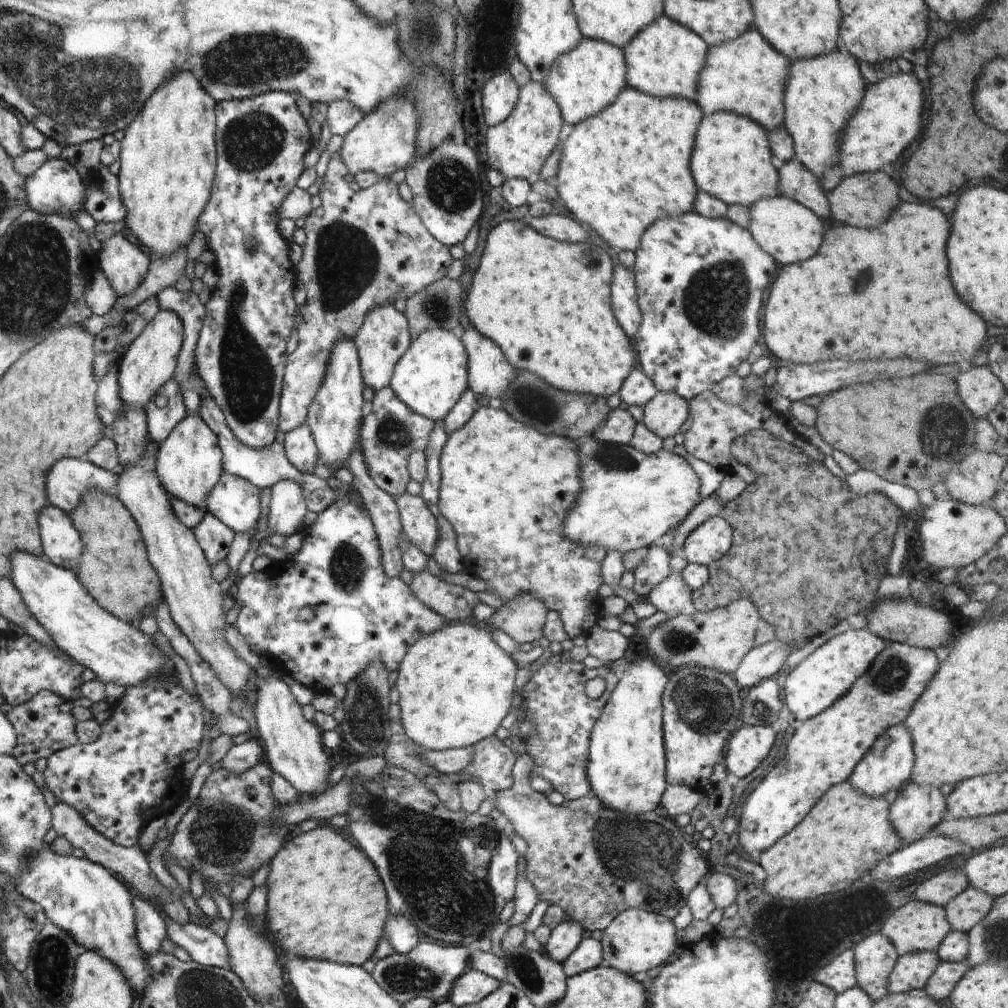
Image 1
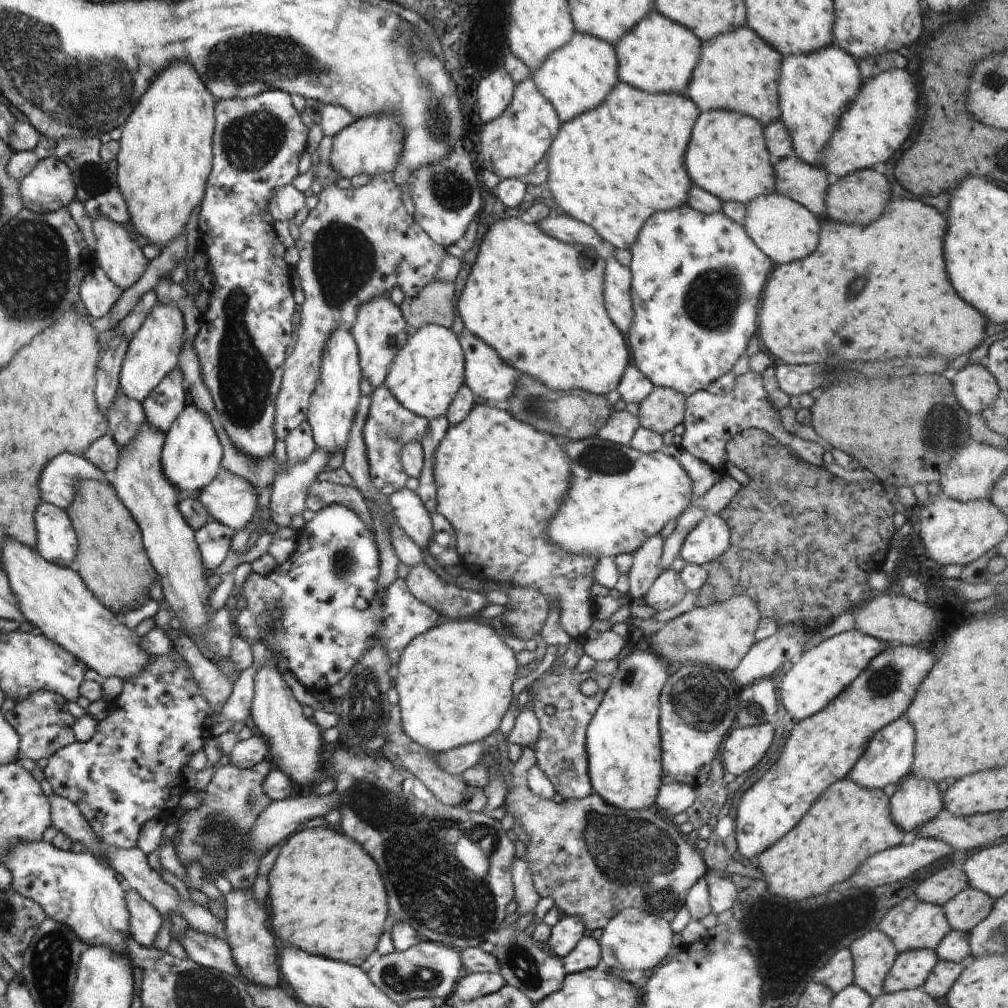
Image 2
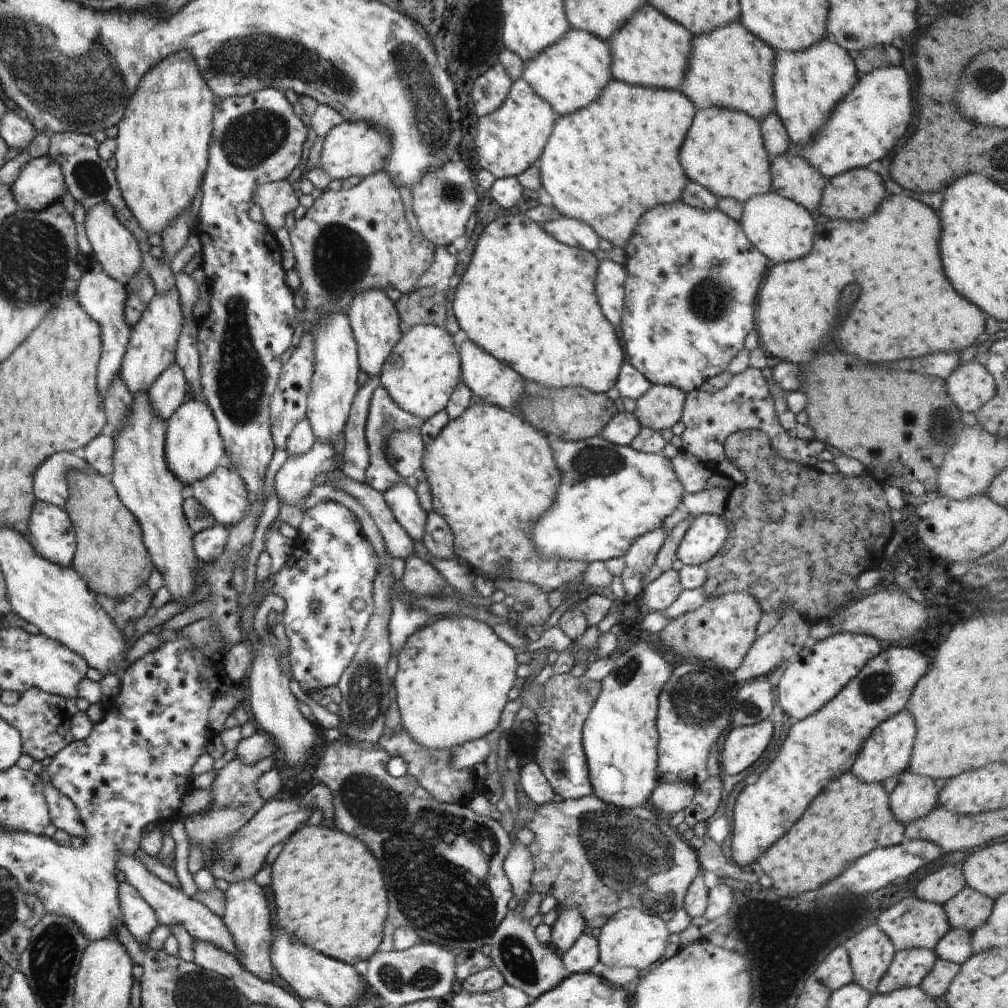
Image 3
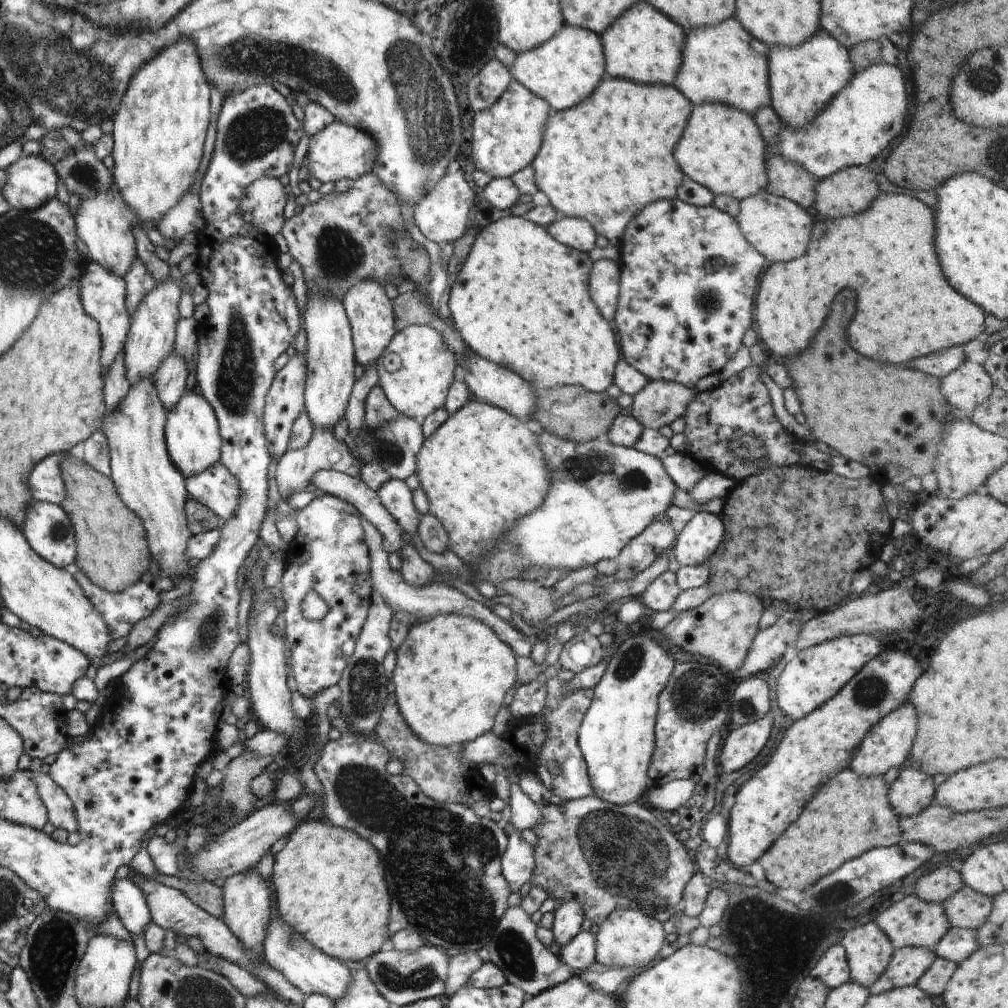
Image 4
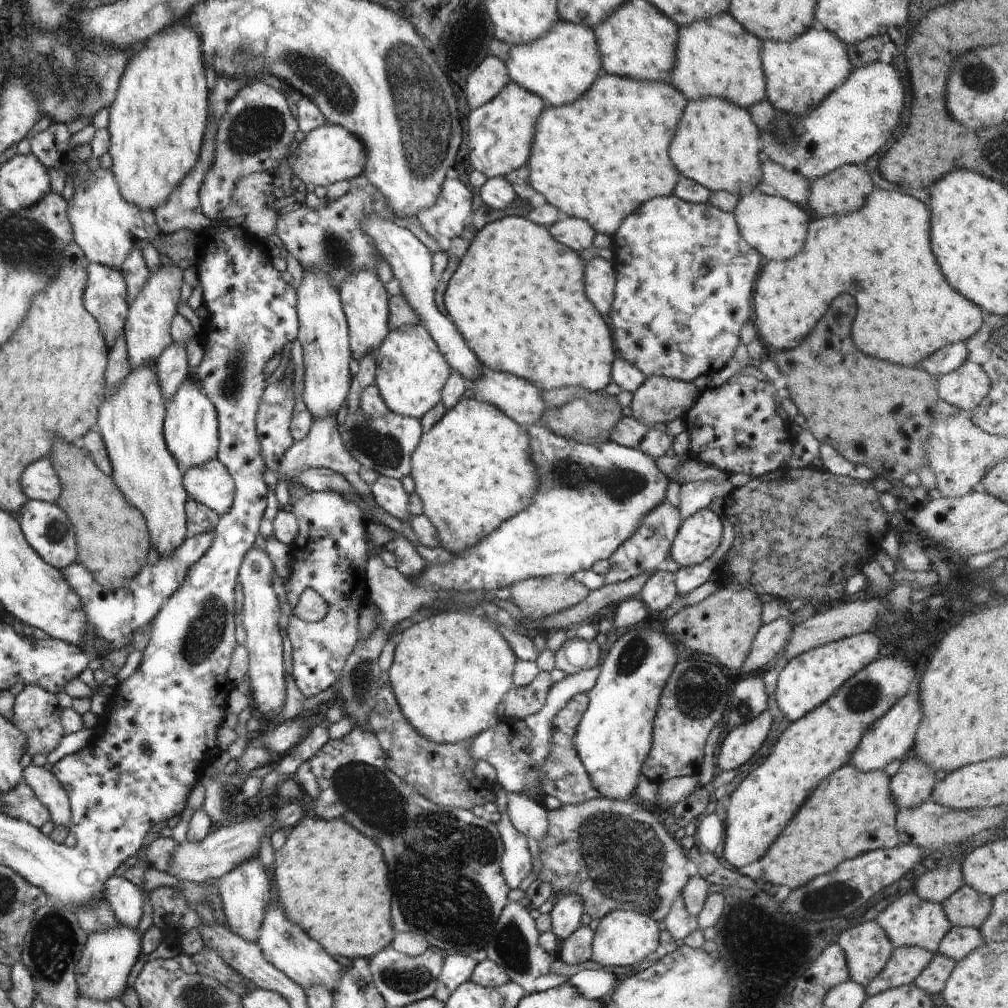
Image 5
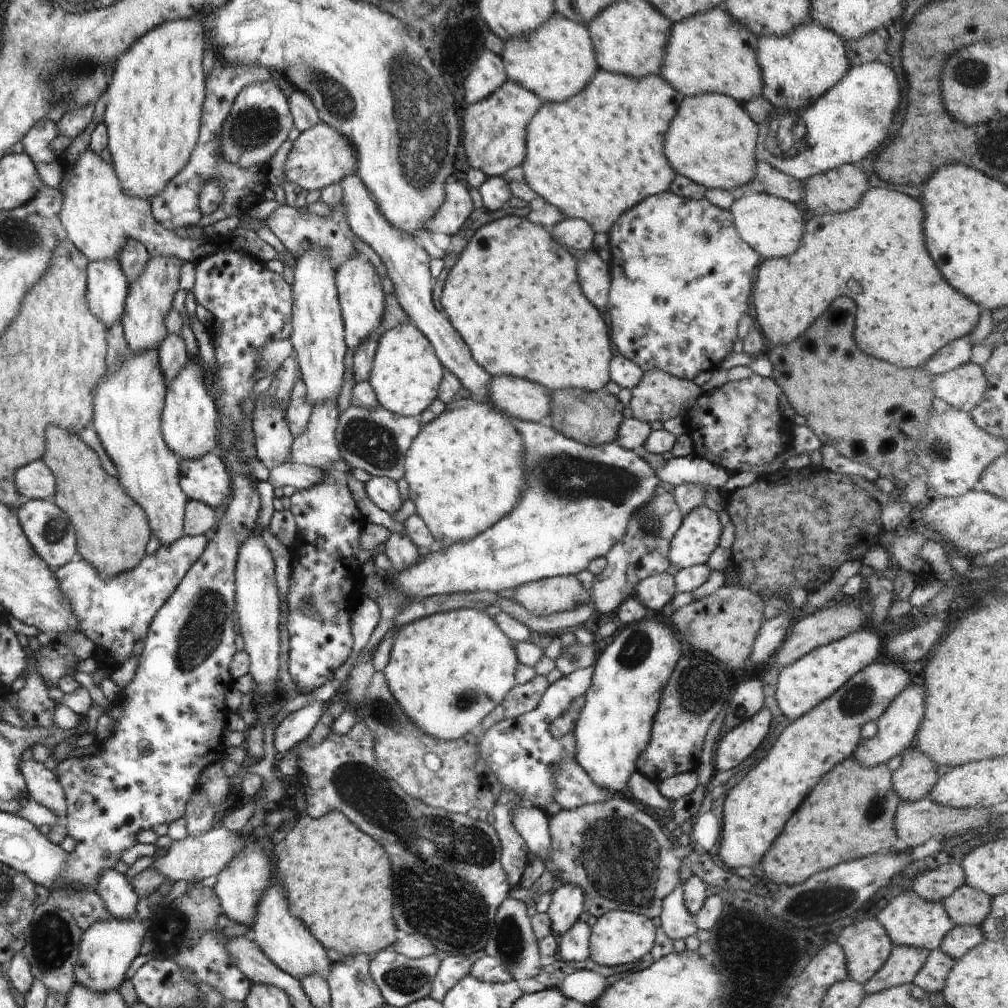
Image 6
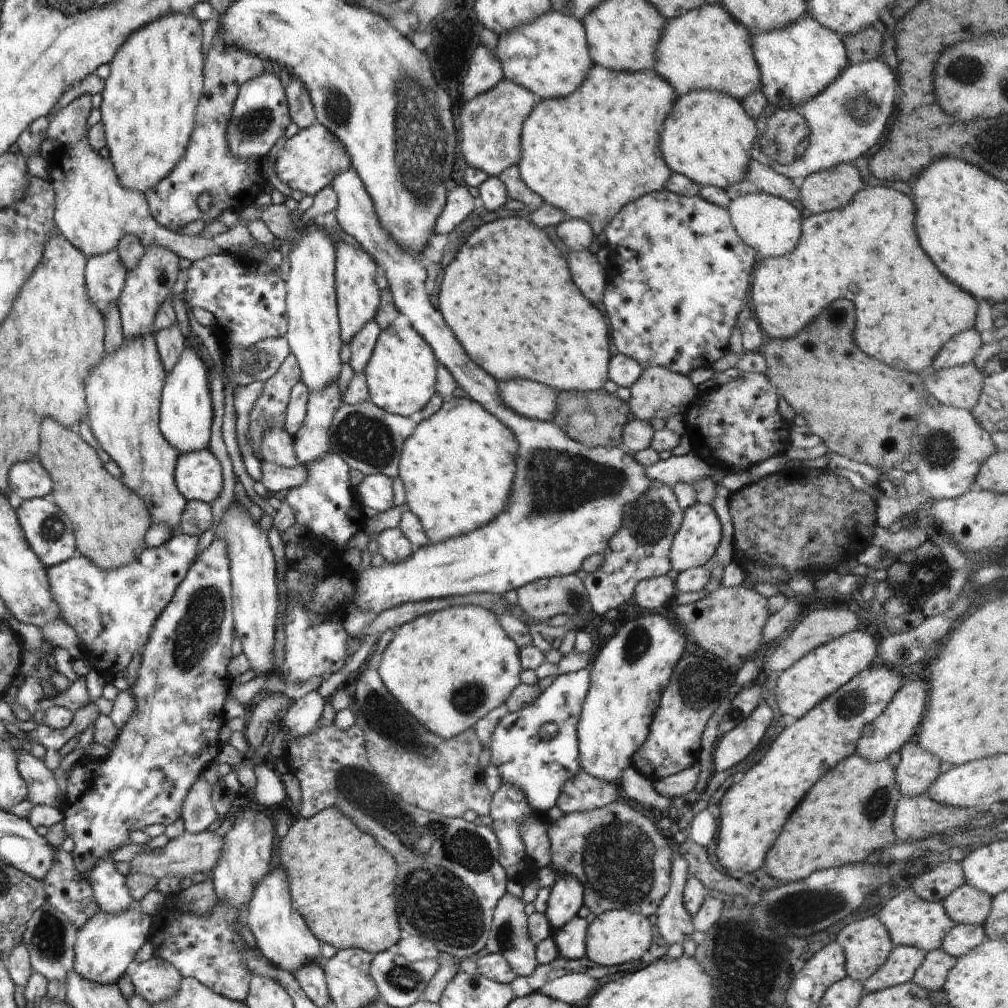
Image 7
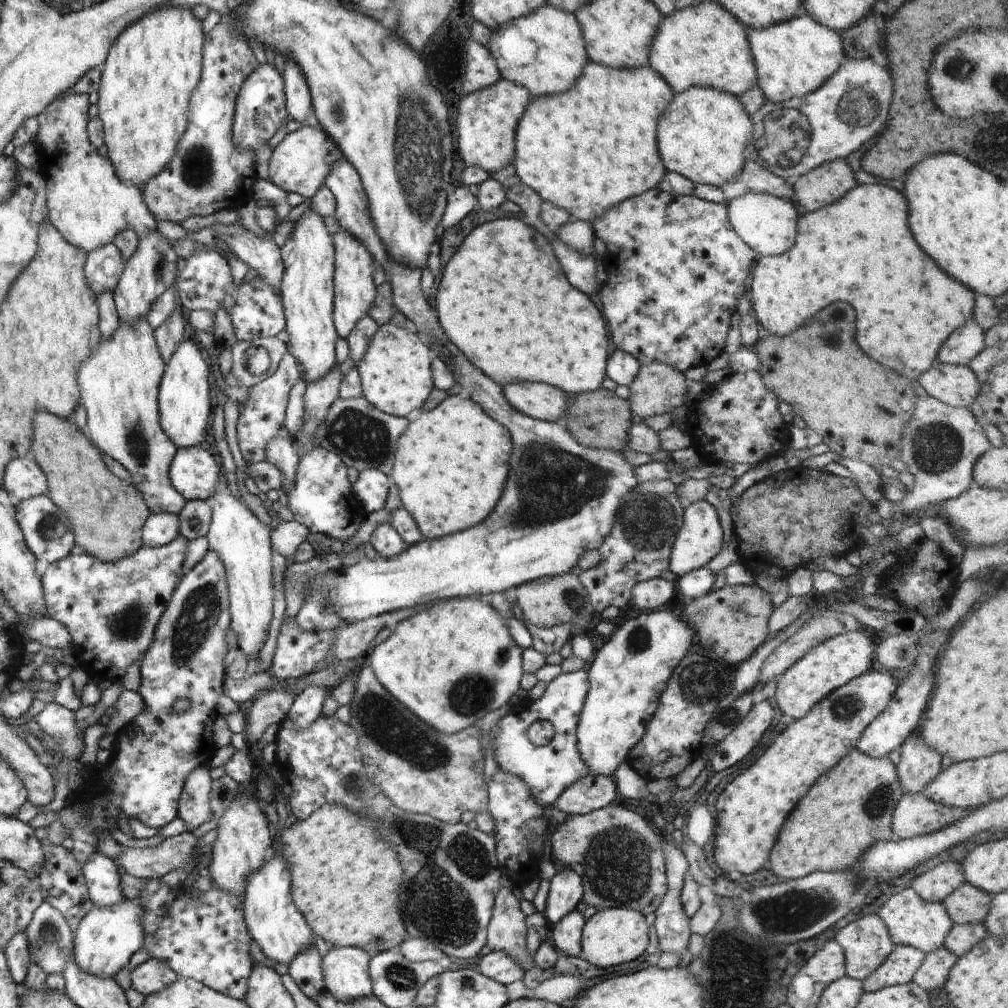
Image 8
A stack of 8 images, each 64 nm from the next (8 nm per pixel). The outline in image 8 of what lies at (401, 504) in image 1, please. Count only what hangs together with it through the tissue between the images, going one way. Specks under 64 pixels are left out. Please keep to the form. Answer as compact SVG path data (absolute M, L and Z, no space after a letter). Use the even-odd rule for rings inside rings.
M376 468L362 470L358 479L351 484L352 492L365 514L384 509L384 502L392 482L388 475Z

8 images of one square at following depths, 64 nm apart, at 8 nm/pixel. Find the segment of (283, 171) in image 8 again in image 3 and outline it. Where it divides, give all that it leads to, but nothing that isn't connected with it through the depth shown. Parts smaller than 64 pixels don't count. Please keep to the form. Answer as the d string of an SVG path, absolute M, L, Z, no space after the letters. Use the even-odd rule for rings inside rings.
M345 121L330 128L328 134L324 136L318 164L332 180L344 180L351 177L362 179L382 171L389 151L390 138L386 130L380 130L380 126L370 126L364 122Z

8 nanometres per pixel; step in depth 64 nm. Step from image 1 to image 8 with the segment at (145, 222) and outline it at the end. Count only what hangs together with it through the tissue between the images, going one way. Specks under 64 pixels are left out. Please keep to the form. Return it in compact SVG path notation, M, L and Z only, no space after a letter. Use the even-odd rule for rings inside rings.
M160 6L156 8L150 16L142 18L140 22L128 26L124 34L120 34L118 40L115 41L108 54L107 62L101 69L100 88L98 89L98 118L103 124L104 143L108 147L108 156L115 163L116 171L119 179L124 182L130 182L133 186L144 186L146 182L152 181L156 174L160 174L164 170L164 166L168 166L168 162L172 160L176 151L176 144L180 141L180 136L186 132L188 126L188 102L190 102L190 94L196 90L198 82L200 82L201 71L203 66L203 47L205 42L205 34L203 32L203 22L194 16L192 9L178 8L178 6Z

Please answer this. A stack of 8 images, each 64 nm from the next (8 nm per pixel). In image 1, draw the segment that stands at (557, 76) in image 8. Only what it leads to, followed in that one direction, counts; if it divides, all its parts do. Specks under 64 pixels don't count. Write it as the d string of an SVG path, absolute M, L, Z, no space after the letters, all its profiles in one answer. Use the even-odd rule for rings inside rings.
M582 38L577 47L560 55L545 79L545 89L560 107L565 126L575 126L609 107L627 84L627 64L621 48L609 42Z

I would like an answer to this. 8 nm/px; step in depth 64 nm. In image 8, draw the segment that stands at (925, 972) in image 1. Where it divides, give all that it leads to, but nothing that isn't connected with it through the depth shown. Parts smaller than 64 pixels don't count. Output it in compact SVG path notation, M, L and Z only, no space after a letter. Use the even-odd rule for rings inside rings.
M896 945L886 961L863 981L864 993L872 993L888 986L904 985L913 981L925 954L907 945Z

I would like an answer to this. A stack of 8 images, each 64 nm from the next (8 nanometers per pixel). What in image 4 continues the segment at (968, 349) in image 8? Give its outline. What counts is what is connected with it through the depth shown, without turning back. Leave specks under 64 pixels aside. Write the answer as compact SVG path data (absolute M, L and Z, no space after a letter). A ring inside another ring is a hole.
M954 346L947 350L938 350L938 352L918 360L912 360L912 362L904 364L903 367L920 370L920 372L930 374L941 380L945 375L959 368L965 358L963 346Z

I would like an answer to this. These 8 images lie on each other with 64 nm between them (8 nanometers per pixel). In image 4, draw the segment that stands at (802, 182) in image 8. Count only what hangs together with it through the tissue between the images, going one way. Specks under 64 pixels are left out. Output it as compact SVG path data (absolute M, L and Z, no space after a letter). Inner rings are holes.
M845 167L818 180L814 204L826 218L843 218L864 212L881 192L874 172L866 167Z

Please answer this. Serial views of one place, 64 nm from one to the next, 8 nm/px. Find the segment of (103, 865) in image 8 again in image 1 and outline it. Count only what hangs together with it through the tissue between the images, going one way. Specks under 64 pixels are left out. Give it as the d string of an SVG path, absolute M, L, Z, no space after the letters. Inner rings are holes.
M136 897L135 906L139 947L145 954L154 954L160 950L162 940L168 936L163 912L140 897Z

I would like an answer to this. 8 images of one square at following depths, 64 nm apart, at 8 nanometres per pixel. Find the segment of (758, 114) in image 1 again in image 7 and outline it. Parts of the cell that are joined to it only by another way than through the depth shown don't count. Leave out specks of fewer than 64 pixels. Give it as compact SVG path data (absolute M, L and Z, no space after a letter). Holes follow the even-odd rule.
M719 3L703 5L700 9L667 20L655 52L654 71L672 86L678 96L694 90L709 89L728 94L741 102L752 92L761 91L761 73L753 54L752 34Z

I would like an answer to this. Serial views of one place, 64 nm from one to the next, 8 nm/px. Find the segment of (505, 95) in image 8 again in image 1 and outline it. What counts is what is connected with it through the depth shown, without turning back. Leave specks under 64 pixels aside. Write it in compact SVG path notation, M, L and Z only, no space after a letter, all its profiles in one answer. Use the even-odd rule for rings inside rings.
M530 81L524 87L519 88L519 97L514 110L510 116L500 124L490 127L486 132L486 146L488 153L488 166L497 170L505 179L533 180L541 171L542 165L546 162L549 154L560 144L565 122L554 97L545 89L544 84Z

